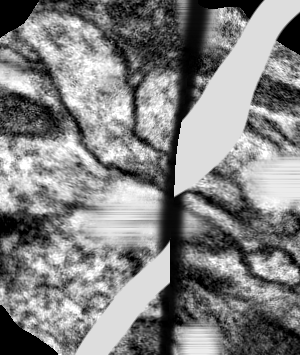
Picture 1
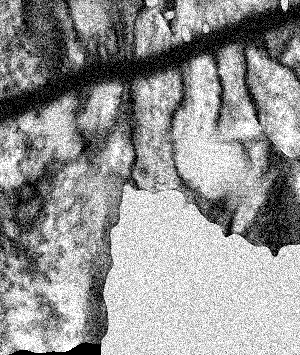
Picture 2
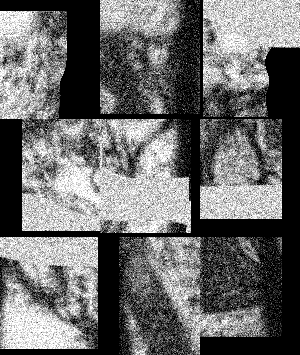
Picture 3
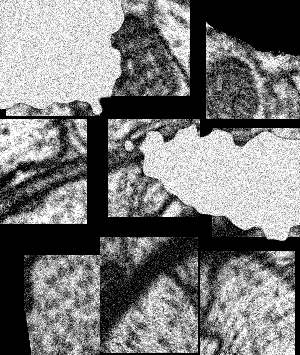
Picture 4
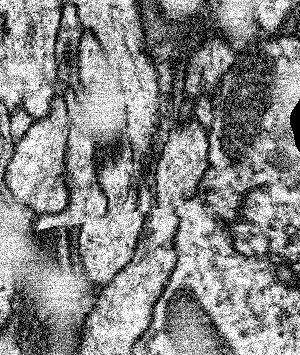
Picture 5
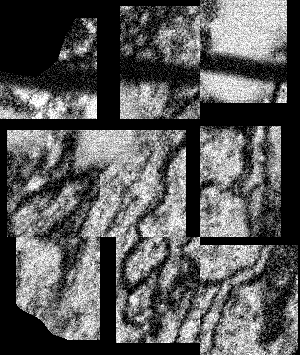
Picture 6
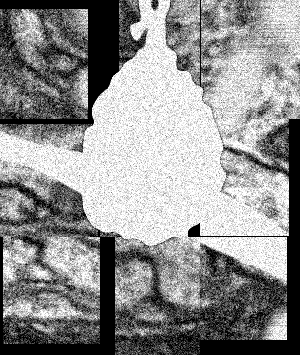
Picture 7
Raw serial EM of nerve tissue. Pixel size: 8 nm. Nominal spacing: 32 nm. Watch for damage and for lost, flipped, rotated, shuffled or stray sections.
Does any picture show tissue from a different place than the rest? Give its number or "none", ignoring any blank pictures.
4

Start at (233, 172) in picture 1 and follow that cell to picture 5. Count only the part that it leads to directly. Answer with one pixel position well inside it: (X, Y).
(34, 175)

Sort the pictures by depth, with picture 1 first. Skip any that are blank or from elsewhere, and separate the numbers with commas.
1, 7, 5, 3, 2, 6

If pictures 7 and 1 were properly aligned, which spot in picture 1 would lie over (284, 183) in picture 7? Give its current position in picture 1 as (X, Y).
(74, 94)

